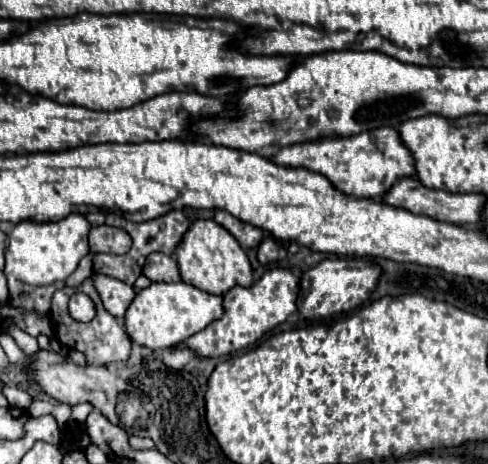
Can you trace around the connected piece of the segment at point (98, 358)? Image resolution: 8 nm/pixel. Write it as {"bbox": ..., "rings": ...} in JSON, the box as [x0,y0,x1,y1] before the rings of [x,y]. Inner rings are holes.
{"bbox":[50,277,132,365],"rings":[[[88,277],[80,287],[64,287],[64,289],[58,289],[52,297],[52,307],[50,307],[50,321],[52,321],[52,327],[54,327],[54,335],[58,337],[58,341],[68,347],[68,349],[76,349],[76,351],[82,351],[88,359],[90,365],[106,365],[106,363],[126,363],[130,351],[132,351],[132,341],[126,333],[126,329],[104,309],[102,301],[100,301],[100,295],[94,287],[94,281],[92,277]],[[76,291],[84,291],[92,297],[92,301],[96,303],[96,319],[90,321],[90,323],[78,323],[74,321],[70,315],[68,315],[68,299],[70,295],[74,295]]]}

